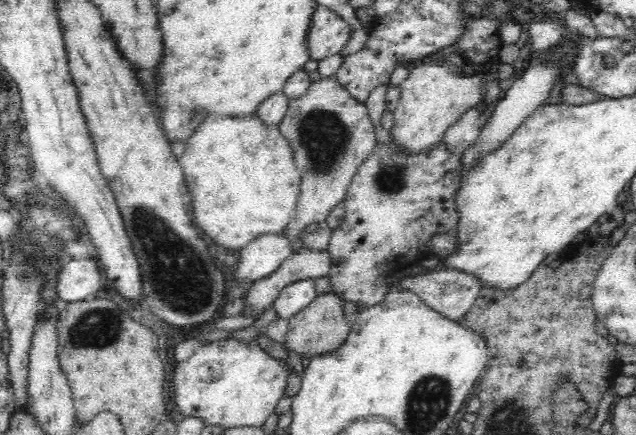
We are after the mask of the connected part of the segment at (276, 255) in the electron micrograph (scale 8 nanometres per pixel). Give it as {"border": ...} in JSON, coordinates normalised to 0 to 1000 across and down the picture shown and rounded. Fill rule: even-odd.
{"border":[[[448,533],[409,538],[369,584],[374,591],[368,639],[373,648],[401,648],[432,625],[461,579],[458,549]]]}

